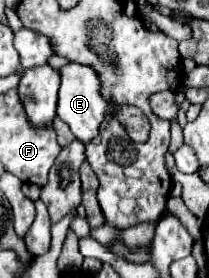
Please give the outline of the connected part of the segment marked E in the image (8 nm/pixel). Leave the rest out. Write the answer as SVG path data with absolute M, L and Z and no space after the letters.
M66 64L60 70L60 90L58 90L58 118L64 120L72 134L80 140L80 142L90 142L94 136L98 136L100 132L100 124L104 120L104 112L106 112L106 102L100 94L100 80L96 76L96 72L88 66L80 66L80 64Z

